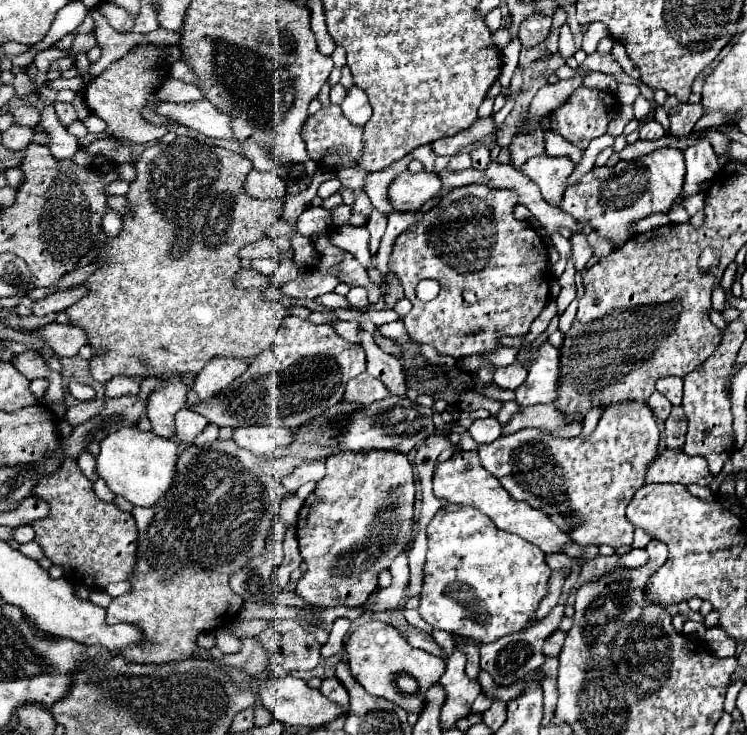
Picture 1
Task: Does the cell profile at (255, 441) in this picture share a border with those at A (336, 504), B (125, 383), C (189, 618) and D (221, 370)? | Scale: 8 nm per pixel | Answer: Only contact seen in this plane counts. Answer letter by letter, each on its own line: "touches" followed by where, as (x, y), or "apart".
A: apart
B: apart
C: touches (242, 446)
D: apart

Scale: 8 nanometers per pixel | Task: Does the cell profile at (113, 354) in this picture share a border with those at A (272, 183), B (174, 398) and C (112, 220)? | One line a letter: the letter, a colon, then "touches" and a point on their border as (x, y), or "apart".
A: touches (254, 196)
B: touches (170, 374)
C: touches (119, 231)

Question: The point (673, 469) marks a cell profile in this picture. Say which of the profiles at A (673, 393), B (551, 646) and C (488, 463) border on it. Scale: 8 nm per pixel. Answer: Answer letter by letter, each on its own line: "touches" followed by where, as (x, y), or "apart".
A: apart
B: apart
C: touches (648, 467)

